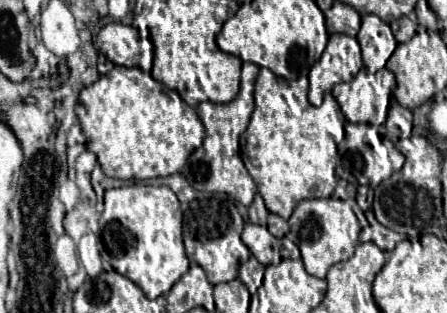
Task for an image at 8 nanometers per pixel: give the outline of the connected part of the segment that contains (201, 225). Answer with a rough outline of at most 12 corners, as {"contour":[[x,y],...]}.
{"contour":[[211,195],[183,216],[183,243],[211,285],[251,257],[235,201]]}

